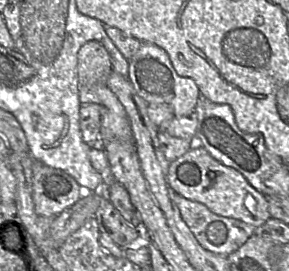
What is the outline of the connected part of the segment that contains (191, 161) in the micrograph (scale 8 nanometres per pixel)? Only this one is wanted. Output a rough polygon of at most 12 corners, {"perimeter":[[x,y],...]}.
{"perimeter":[[203,147],[170,162],[167,183],[256,228],[268,198]]}

